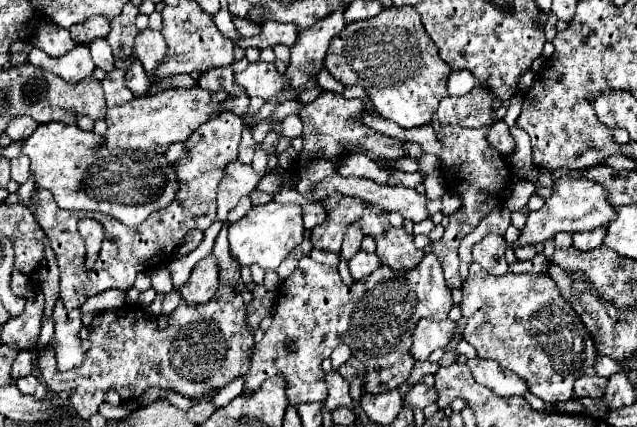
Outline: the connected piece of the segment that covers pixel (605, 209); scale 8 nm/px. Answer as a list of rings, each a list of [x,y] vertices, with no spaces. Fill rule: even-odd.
[[[560,178],[554,188],[552,188],[552,196],[546,200],[546,204],[536,210],[530,212],[526,218],[524,228],[520,230],[518,240],[514,242],[514,248],[522,248],[528,244],[538,244],[544,242],[548,238],[552,238],[556,232],[586,232],[586,230],[594,230],[598,226],[606,226],[612,218],[614,218],[614,208],[606,202],[606,190],[586,178]]]

